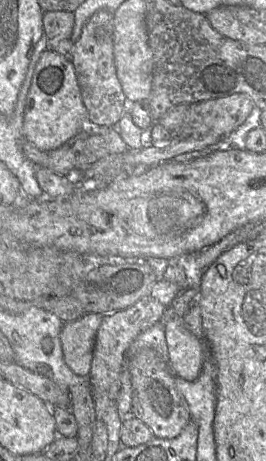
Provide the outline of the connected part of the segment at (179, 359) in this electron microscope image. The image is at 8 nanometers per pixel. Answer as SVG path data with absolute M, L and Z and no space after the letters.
M183 317L163 323L172 373L187 381L196 380L208 356L205 343L186 328Z

